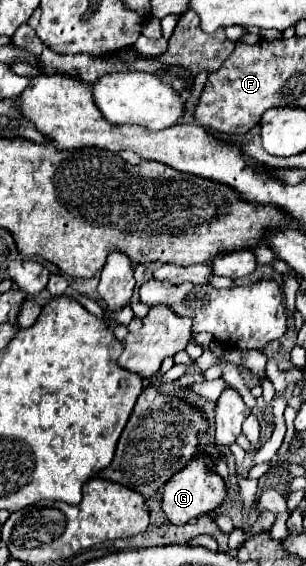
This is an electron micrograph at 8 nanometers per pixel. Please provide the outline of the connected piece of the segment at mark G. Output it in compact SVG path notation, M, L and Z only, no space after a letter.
M199 451L193 461L189 461L189 465L185 469L181 469L179 473L175 473L161 489L161 509L165 513L165 517L169 517L169 521L173 521L173 525L185 525L191 519L213 511L215 507L219 507L225 499L225 481L213 471L213 459L209 453Z

